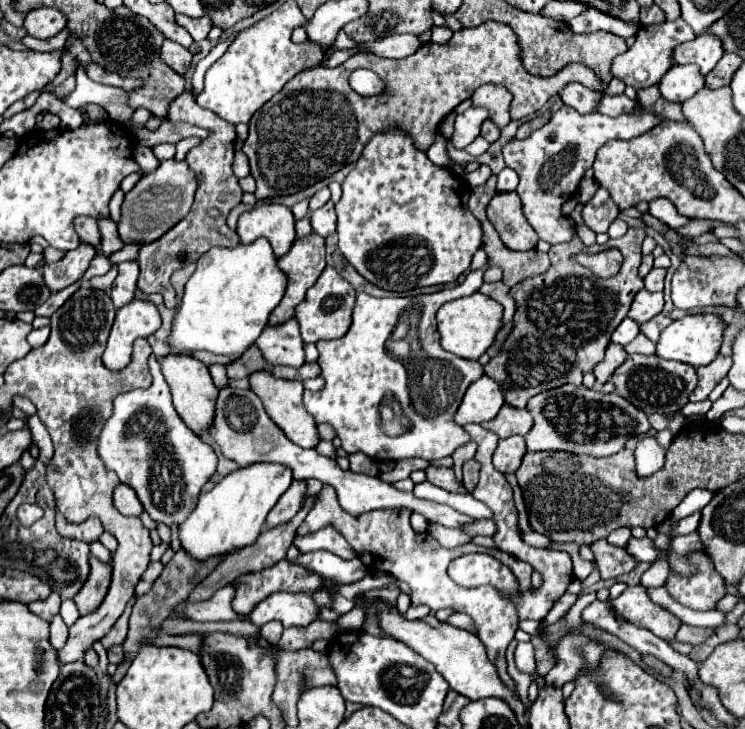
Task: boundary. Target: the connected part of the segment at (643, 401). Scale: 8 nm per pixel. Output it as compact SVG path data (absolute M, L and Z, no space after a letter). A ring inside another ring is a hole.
M628 355L628 359L614 371L610 377L610 383L616 387L616 393L646 415L652 413L676 413L680 411L686 403L690 393L696 387L696 369L690 367L688 363L678 363L678 361L666 361L658 355Z

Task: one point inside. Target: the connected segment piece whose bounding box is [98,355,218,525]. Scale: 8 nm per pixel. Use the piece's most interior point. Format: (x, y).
(136, 442)

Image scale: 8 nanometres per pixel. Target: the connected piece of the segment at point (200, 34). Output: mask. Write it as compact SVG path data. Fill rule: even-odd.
M176 14L176 22L182 23L182 27L188 29L188 33L192 35L192 39L194 39L196 43L202 41L202 39L206 39L208 31L212 29L212 23L210 23L210 19L208 19L206 15L194 19L194 17L186 17L186 15L183 14Z

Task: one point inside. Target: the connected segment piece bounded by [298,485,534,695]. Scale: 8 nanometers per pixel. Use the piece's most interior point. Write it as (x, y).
(384, 540)

